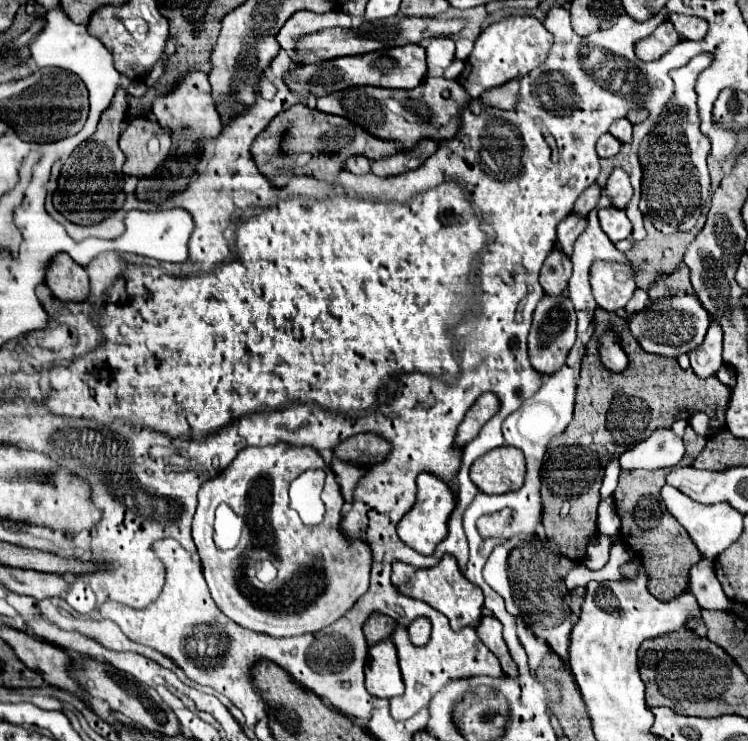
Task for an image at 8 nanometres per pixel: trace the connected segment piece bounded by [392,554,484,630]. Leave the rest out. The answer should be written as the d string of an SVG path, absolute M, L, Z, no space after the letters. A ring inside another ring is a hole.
M444 554L444 558L432 568L414 568L404 562L394 562L392 564L392 584L396 586L400 594L414 598L414 600L422 600L430 604L434 610L438 610L440 614L444 614L450 620L452 630L476 626L476 622L480 622L482 618L482 602L484 602L482 590L474 586L472 582L468 582L468 578L464 578L456 560L450 554Z

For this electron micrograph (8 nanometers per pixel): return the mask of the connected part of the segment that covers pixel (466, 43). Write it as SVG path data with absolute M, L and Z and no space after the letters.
M458 38L458 40L456 40L456 54L454 54L454 58L464 62L464 60L470 56L472 48L474 48L474 42L472 42L472 40L468 40L468 38Z

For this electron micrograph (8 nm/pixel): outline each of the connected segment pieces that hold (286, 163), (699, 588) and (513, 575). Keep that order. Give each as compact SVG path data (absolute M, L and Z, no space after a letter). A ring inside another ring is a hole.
M304 104L292 106L292 110L284 110L278 114L268 128L264 128L258 138L250 146L250 154L260 170L272 186L284 188L288 178L292 176L314 176L324 182L334 182L336 176L346 168L346 160L350 156L366 156L368 160L390 158L400 150L394 142L384 142L372 138L368 132L360 130L346 118L324 114L320 110L310 110Z
M700 560L696 566L690 568L688 574L688 590L694 594L696 602L704 610L728 610L732 602L724 598L722 586L714 574L712 560Z
M516 534L506 542L498 544L484 566L484 580L494 592L498 592L504 598L506 610L516 618L528 620L530 624L538 621L536 636L546 640L552 652L556 652L566 666L568 666L568 636L572 624L570 624L570 606L566 600L564 576L574 566L576 564L568 560L554 542L540 540L536 534L534 536ZM550 618L554 620L546 624Z

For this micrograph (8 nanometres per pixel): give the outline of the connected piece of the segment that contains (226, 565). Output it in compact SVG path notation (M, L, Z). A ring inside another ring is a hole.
M286 442L240 450L238 458L232 460L226 470L202 484L198 492L198 510L192 524L192 538L202 558L204 578L216 606L236 624L278 638L318 632L344 616L368 590L372 556L364 542L350 544L340 532L338 524L342 520L342 504L344 500L336 476L322 460L318 450L310 446L298 448ZM308 468L326 472L322 498L328 510L324 522L312 528L304 526L288 506L288 486L292 478L298 478ZM220 502L226 502L246 520L250 528L250 544L238 544L234 550L226 552L216 548L212 540L212 522L214 510L220 506ZM276 550L284 550L284 554L276 554ZM260 552L268 552L276 566L280 566L270 584L262 584L252 568L242 566L244 556L260 556Z

